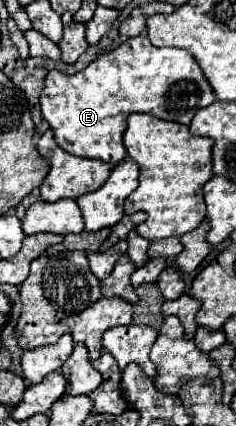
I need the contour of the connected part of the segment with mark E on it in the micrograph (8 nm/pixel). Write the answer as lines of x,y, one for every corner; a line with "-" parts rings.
145,34
123,42
73,76
51,70
39,98
43,118
51,124
55,140
63,150
113,166
127,156
123,132
129,114
147,112
161,120
189,124
197,110
215,100
213,88
187,50
155,48

